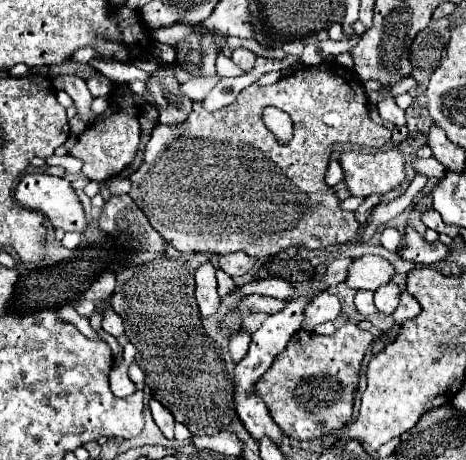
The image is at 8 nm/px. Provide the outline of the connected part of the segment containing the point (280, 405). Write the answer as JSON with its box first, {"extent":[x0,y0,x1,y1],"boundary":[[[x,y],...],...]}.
{"extent":[257,325,373,441],"boundary":[[[343,325],[333,335],[323,337],[309,331],[297,331],[293,339],[289,341],[287,349],[275,357],[273,367],[263,375],[263,379],[257,383],[257,393],[267,403],[267,409],[273,417],[273,421],[287,433],[289,437],[295,437],[299,441],[317,439],[329,431],[341,429],[349,423],[353,415],[353,401],[359,387],[359,371],[361,361],[365,357],[367,347],[371,345],[373,335],[369,331],[361,331],[357,325]]]}

